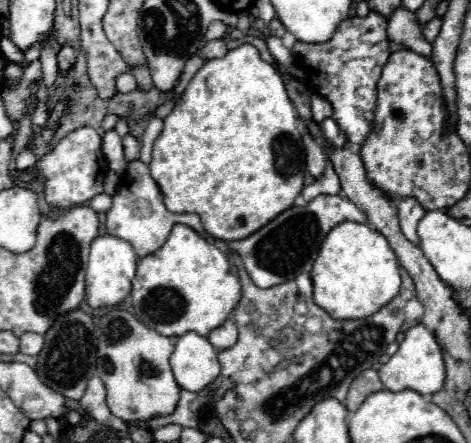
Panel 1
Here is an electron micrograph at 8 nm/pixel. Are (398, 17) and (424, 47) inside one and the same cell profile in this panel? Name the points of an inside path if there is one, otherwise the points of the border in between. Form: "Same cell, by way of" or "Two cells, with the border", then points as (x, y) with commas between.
Same cell, by way of (410, 35)

